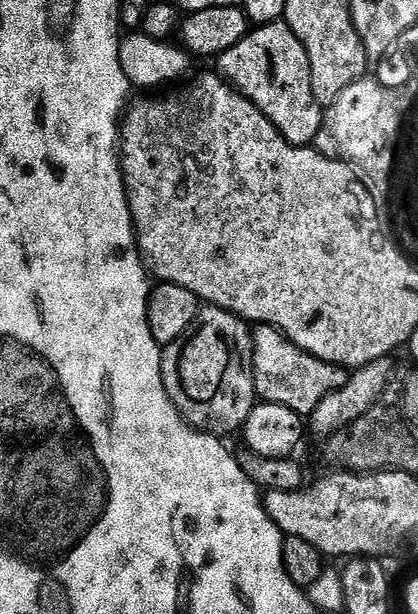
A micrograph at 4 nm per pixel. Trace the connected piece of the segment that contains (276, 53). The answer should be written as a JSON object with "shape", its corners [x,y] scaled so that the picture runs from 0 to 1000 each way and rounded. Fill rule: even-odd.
{"shape":[[[679,34],[608,42],[572,73],[553,73],[517,103],[529,127],[591,156],[701,239],[742,238],[746,226],[773,213],[773,176],[744,145],[734,80],[725,80],[725,67],[706,60]]]}

